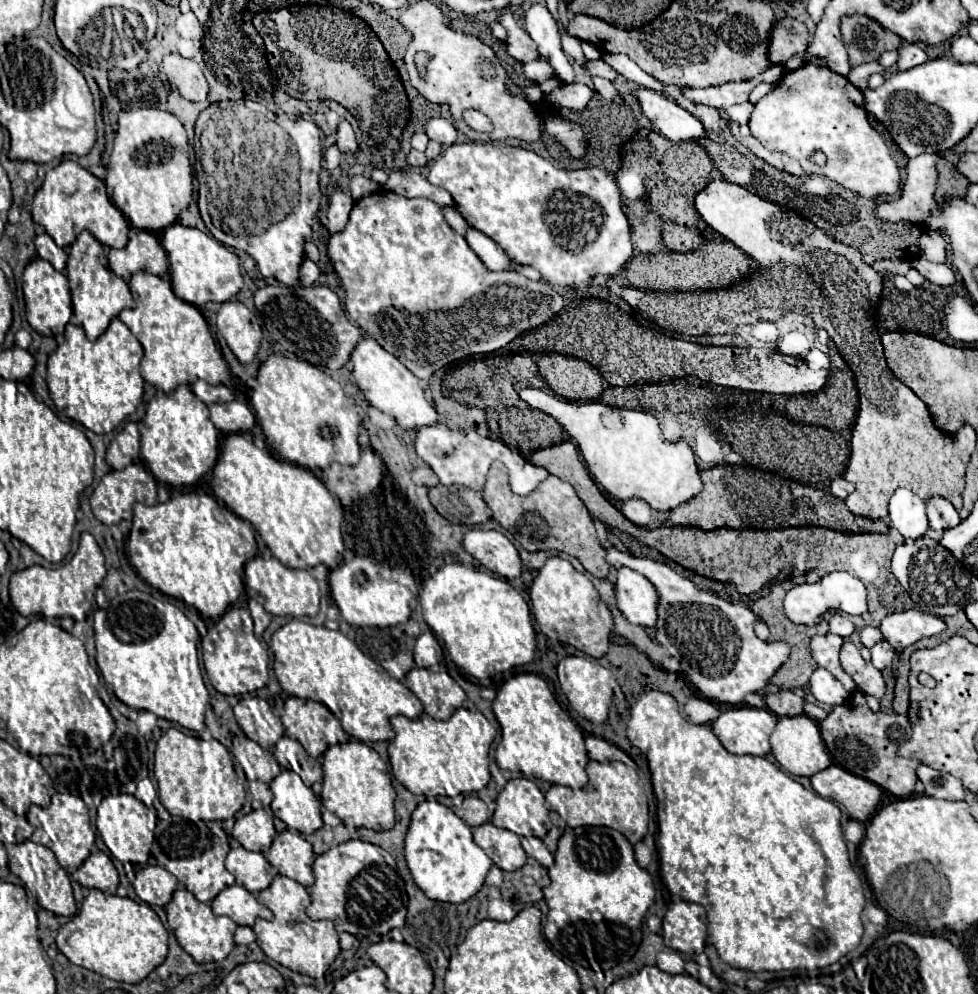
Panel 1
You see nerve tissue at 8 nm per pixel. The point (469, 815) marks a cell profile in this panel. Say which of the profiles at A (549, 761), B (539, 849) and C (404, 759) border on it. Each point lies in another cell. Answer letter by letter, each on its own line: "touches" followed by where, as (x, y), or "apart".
A: apart
B: apart
C: touches (468, 794)

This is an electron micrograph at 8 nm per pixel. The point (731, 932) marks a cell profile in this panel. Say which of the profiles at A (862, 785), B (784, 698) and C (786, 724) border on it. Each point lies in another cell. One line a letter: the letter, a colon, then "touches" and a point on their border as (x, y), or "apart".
A: touches (823, 797)
B: apart
C: touches (784, 770)

